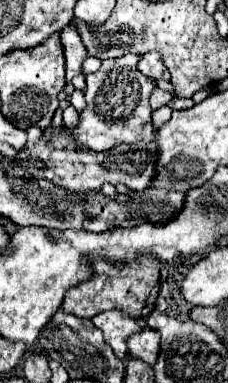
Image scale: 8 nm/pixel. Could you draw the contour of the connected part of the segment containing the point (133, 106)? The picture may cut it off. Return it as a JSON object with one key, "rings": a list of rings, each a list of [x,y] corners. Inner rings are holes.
{"rings":[[[125,54],[119,58],[103,60],[101,70],[97,74],[85,76],[87,80],[87,92],[85,92],[85,110],[79,112],[79,122],[73,128],[67,128],[65,124],[55,128],[47,126],[43,130],[41,140],[51,142],[55,136],[61,136],[67,132],[75,142],[79,142],[87,150],[109,150],[121,142],[151,142],[153,136],[153,118],[151,118],[151,106],[149,106],[149,94],[153,90],[153,80],[143,76],[137,70],[139,56]]]}

